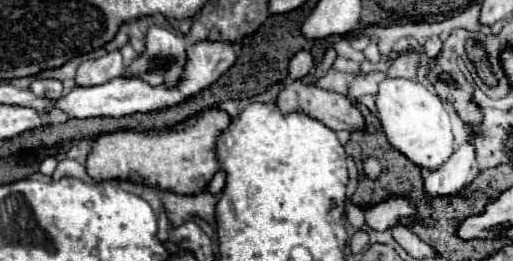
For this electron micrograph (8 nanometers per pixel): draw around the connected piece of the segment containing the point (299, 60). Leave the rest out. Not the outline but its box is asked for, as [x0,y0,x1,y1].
[290,51,314,79]

